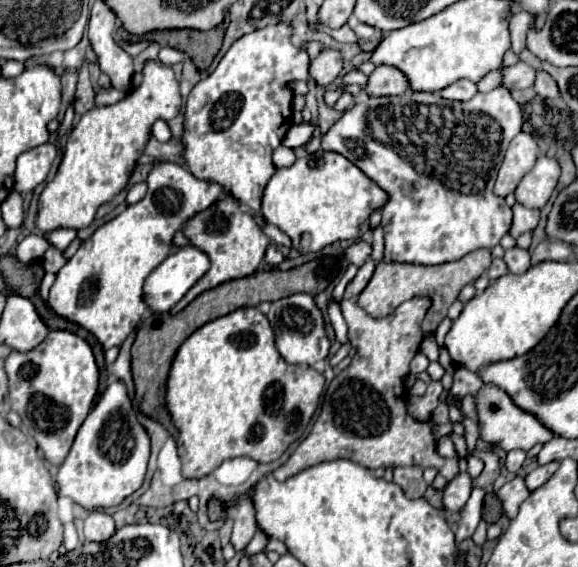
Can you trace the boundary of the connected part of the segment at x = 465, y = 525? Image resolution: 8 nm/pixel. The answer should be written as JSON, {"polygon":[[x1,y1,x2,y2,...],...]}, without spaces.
{"polygon":[[475,488,471,492,471,498,465,504,463,512,461,512,461,520,459,520,459,526,457,526,457,532,455,532,457,542,461,542,465,538,471,538,471,534,475,532,475,528,477,528,477,524,481,520,483,496,485,496,485,490,481,490,481,488]]}

